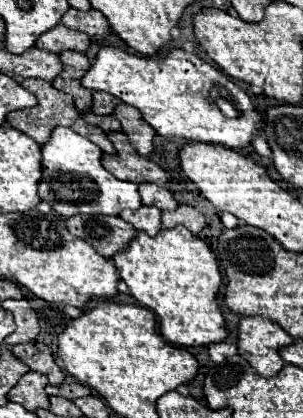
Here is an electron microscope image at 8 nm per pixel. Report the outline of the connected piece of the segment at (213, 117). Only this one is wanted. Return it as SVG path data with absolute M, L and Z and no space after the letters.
M101 48L91 70L83 76L81 84L89 90L101 90L107 92L121 102L135 106L141 110L143 118L155 128L159 136L165 138L183 138L187 142L211 142L221 144L231 150L247 148L255 136L259 136L259 124L261 114L255 110L251 98L221 70L201 60L197 54L185 52L185 50L171 50L163 56L133 56L119 48Z

